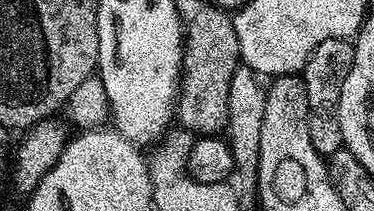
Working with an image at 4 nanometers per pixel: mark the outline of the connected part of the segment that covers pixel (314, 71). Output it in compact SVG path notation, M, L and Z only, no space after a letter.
M329 38L329 42L321 42L317 50L308 58L301 73L307 91L307 105L309 106L309 138L313 141L313 148L324 158L330 158L338 148L344 147L339 121L339 99L341 86L353 66L355 46L351 40Z

